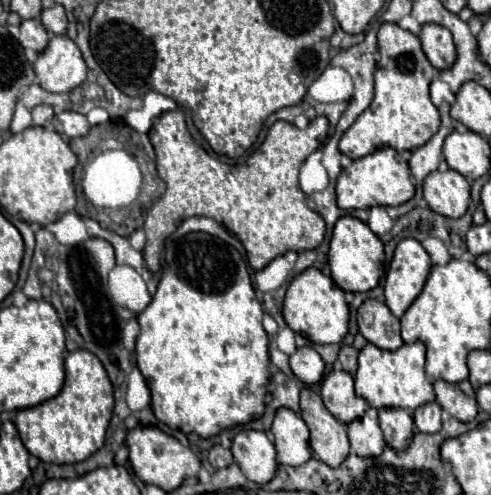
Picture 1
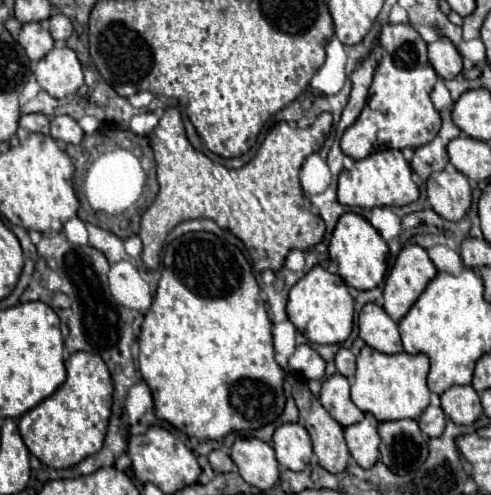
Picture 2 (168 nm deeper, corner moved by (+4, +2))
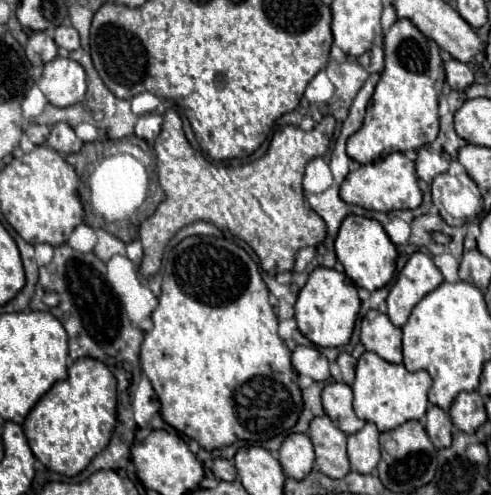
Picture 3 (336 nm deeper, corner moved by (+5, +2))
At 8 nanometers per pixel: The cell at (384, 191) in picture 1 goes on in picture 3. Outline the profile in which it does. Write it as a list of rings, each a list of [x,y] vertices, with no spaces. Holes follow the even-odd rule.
[[[393,152],[387,158],[359,166],[359,170],[349,172],[345,182],[341,184],[341,198],[347,204],[363,206],[367,210],[375,212],[393,212],[393,210],[413,210],[421,204],[423,196],[417,184],[417,172],[415,172],[415,162],[405,158],[401,152]]]

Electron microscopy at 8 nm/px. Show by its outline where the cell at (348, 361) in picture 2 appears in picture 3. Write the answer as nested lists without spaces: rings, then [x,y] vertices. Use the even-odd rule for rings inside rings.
[[[343,352],[343,354],[339,354],[337,364],[339,364],[339,368],[341,368],[343,382],[351,386],[351,384],[353,384],[353,380],[355,380],[355,366],[357,366],[357,360],[355,360],[351,354]]]

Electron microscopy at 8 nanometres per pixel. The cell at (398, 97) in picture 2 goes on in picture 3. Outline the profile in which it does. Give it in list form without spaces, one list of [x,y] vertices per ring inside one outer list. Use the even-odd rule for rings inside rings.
[[[397,20],[391,30],[383,36],[383,50],[385,50],[385,70],[381,74],[381,80],[375,88],[375,94],[367,106],[365,122],[361,130],[357,130],[349,142],[347,142],[347,154],[357,160],[359,164],[371,164],[391,152],[407,152],[407,150],[419,150],[421,146],[433,142],[439,134],[439,116],[437,116],[437,104],[439,94],[443,90],[445,82],[445,68],[441,60],[439,46],[423,36],[409,20]]]

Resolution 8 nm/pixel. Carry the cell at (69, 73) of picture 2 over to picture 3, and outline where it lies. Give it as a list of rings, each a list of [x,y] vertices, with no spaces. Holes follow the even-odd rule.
[[[57,56],[43,68],[43,76],[37,80],[39,90],[45,98],[57,106],[73,106],[85,98],[87,78],[85,70],[71,58]]]

